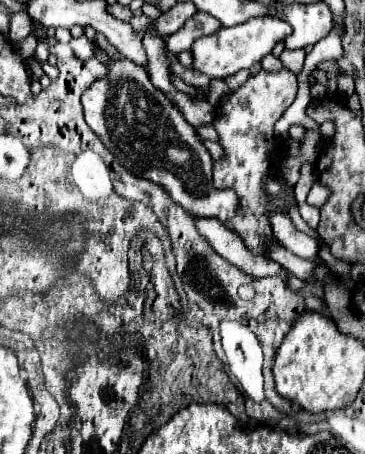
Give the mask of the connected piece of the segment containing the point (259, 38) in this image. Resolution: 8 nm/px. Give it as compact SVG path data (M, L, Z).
M256 16L250 18L248 22L240 26L230 26L230 28L220 28L212 36L204 36L194 42L192 46L192 56L194 56L194 70L206 74L208 78L226 78L232 76L240 70L246 70L258 62L262 62L276 44L284 42L288 36L288 24L280 22L276 16Z

